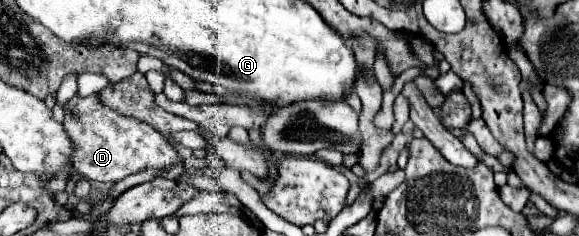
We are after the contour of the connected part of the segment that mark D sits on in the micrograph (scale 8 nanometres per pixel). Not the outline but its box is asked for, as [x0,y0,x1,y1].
[64,94,186,182]

